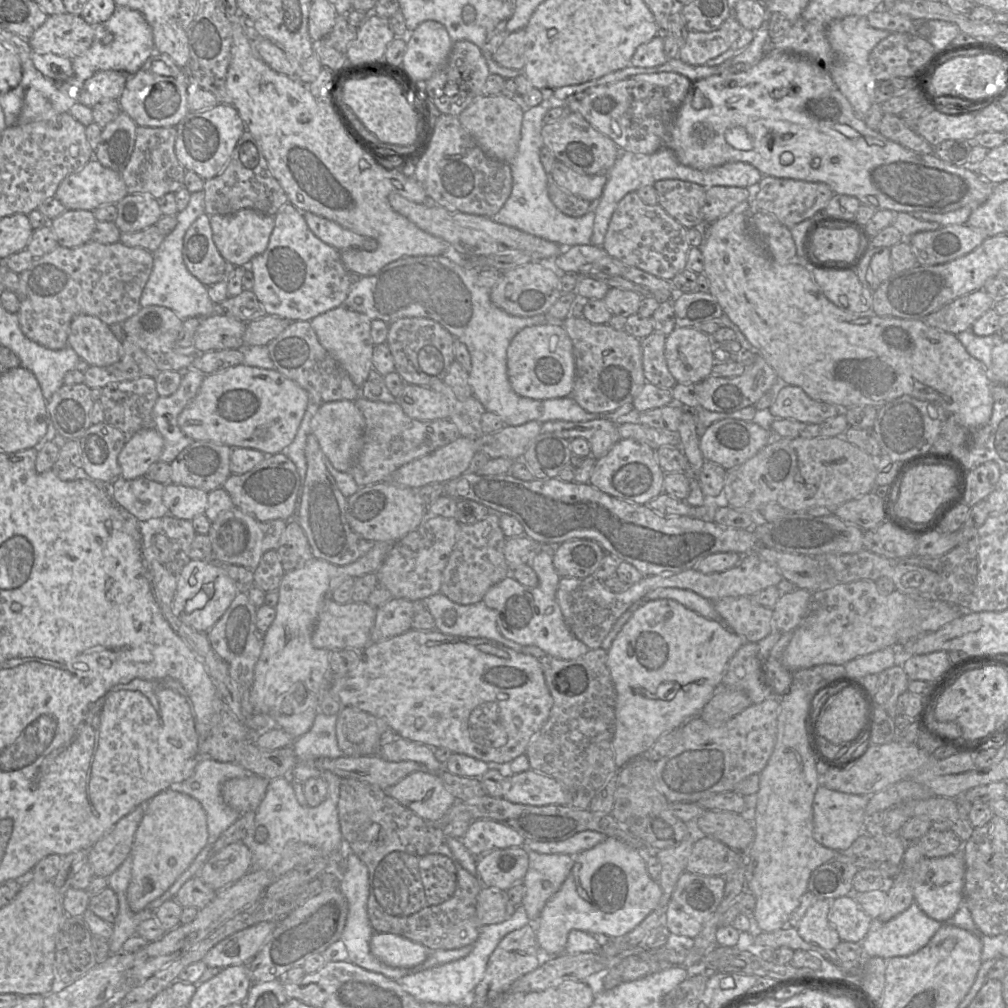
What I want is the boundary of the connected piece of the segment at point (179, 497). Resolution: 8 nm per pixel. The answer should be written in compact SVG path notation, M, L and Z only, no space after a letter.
M168 483L165 485L163 503L170 515L191 521L204 514L208 504L208 492L196 487Z

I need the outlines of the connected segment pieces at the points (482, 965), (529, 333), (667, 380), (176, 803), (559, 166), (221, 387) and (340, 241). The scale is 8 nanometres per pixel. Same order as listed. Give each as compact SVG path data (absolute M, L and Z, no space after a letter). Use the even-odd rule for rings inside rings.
M522 904L501 923L482 926L473 950L465 957L398 979L398 984L418 1001L442 1005L465 1004L485 975L488 960L500 941L510 932L528 924L529 918Z
M544 323L521 329L507 349L507 374L520 396L550 399L570 396L575 378L573 346L562 323Z
M651 333L640 340L642 348L642 367L646 382L671 390L676 381L668 370L664 355L665 335Z
M174 789L163 790L151 798L145 805L145 812L136 830L131 850L133 865L127 889L127 900L131 910L134 912L145 910L151 902L163 895L191 865L207 841L206 812L198 800Z
M560 161L555 162L550 176L557 186L593 205L600 198L607 182L607 174L580 173Z
M240 364L205 375L198 393L177 421L194 441L256 449L267 456L282 452L292 443L308 403L307 392L276 369Z
M311 212L302 213L309 229L320 240L336 248L338 251L361 248L361 245L365 241L365 236L348 230L332 220Z

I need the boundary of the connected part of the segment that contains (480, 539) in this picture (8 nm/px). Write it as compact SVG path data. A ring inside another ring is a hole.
M492 511L475 524L461 524L456 544L442 573L440 592L461 605L482 601L491 587L510 574L505 558L506 539L500 526L499 514Z

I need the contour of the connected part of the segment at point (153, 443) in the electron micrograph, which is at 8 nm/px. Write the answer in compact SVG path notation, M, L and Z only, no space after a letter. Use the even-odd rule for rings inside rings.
M145 426L128 436L118 455L120 477L130 480L144 476L148 468L159 461L163 446L163 437L152 426Z

